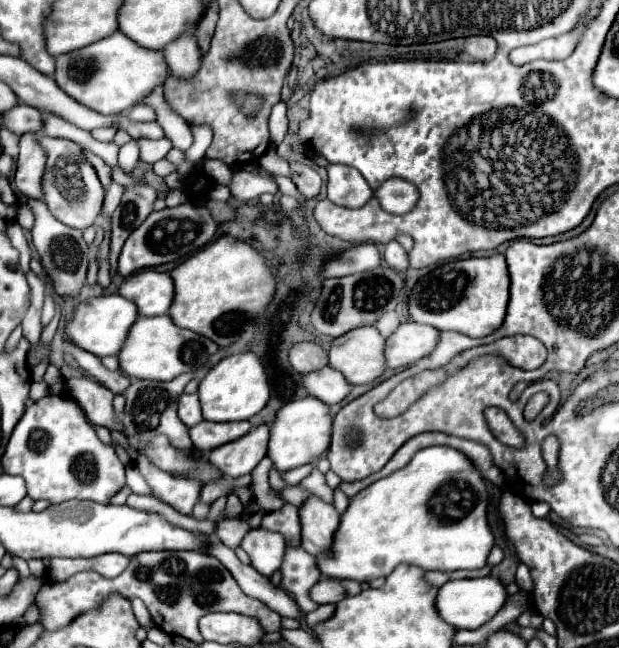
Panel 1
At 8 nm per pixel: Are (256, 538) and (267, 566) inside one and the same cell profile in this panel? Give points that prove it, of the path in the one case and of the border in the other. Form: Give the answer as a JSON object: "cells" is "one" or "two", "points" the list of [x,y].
{"cells":"one","points":[[263,552]]}

